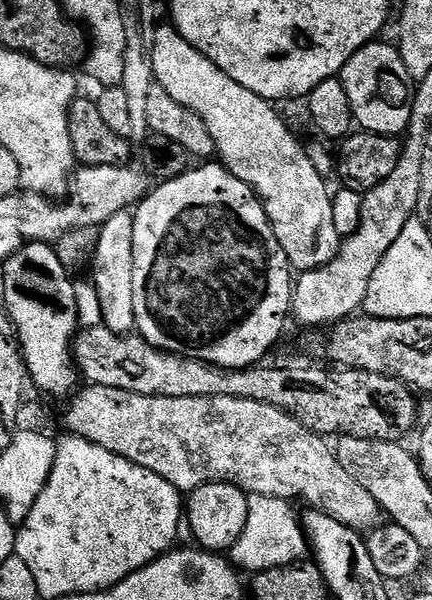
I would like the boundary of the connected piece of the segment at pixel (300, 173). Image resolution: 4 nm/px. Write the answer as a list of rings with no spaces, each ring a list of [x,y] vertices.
[[[163,25],[156,30],[151,56],[156,84],[205,121],[218,158],[262,199],[287,262],[300,272],[324,267],[339,252],[341,242],[334,225],[333,195],[327,192],[328,180],[313,169],[306,146],[295,140],[286,121],[271,108],[274,106],[245,85],[237,85],[216,63],[189,45],[174,26]]]

